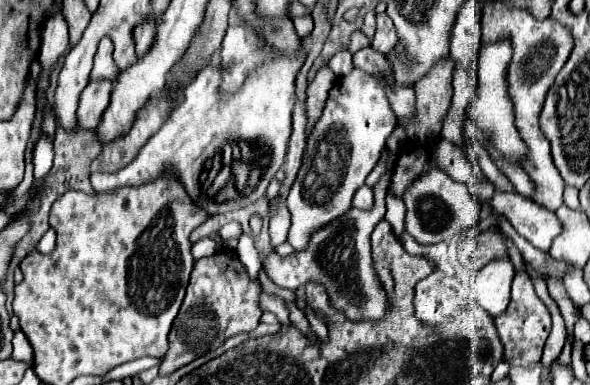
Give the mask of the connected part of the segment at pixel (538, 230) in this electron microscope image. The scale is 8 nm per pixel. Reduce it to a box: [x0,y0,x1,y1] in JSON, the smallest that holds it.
[488,191,562,253]

